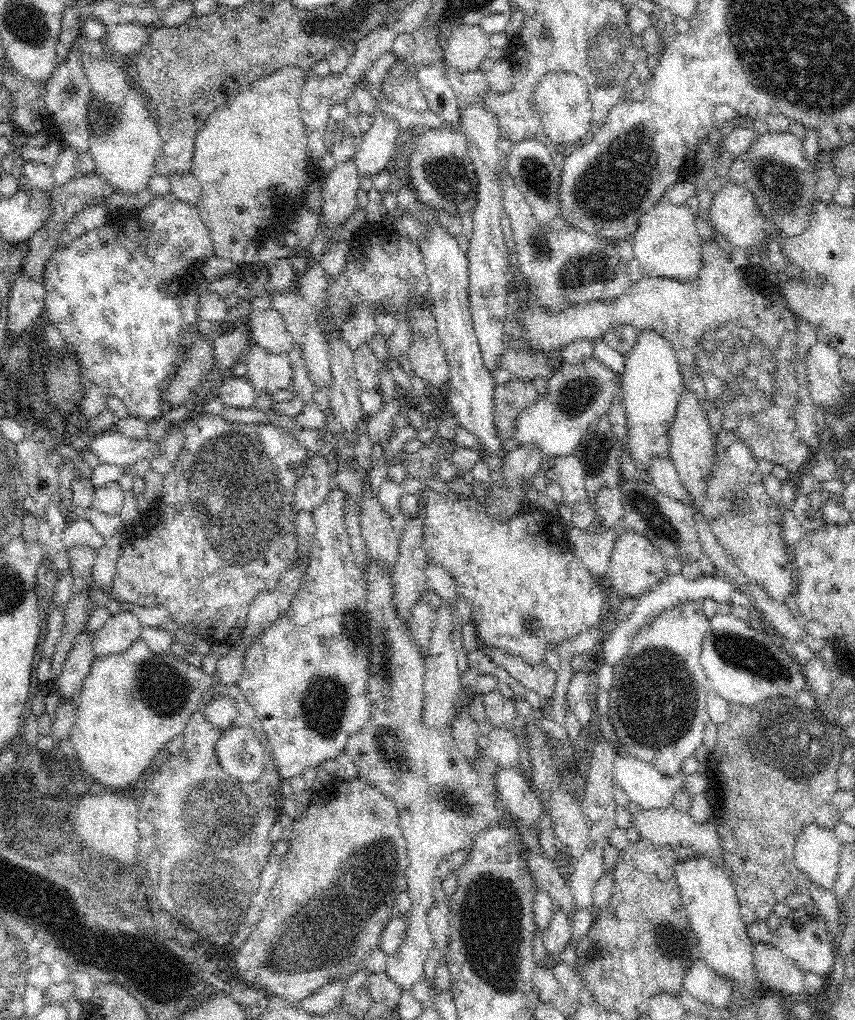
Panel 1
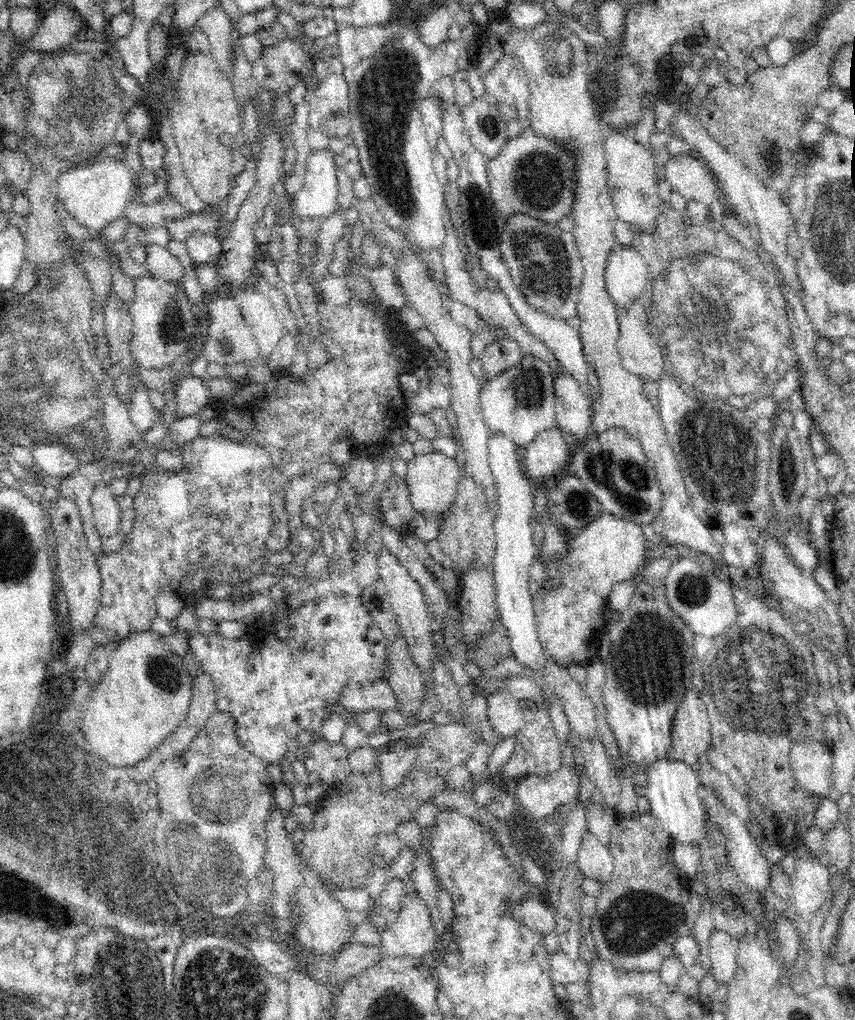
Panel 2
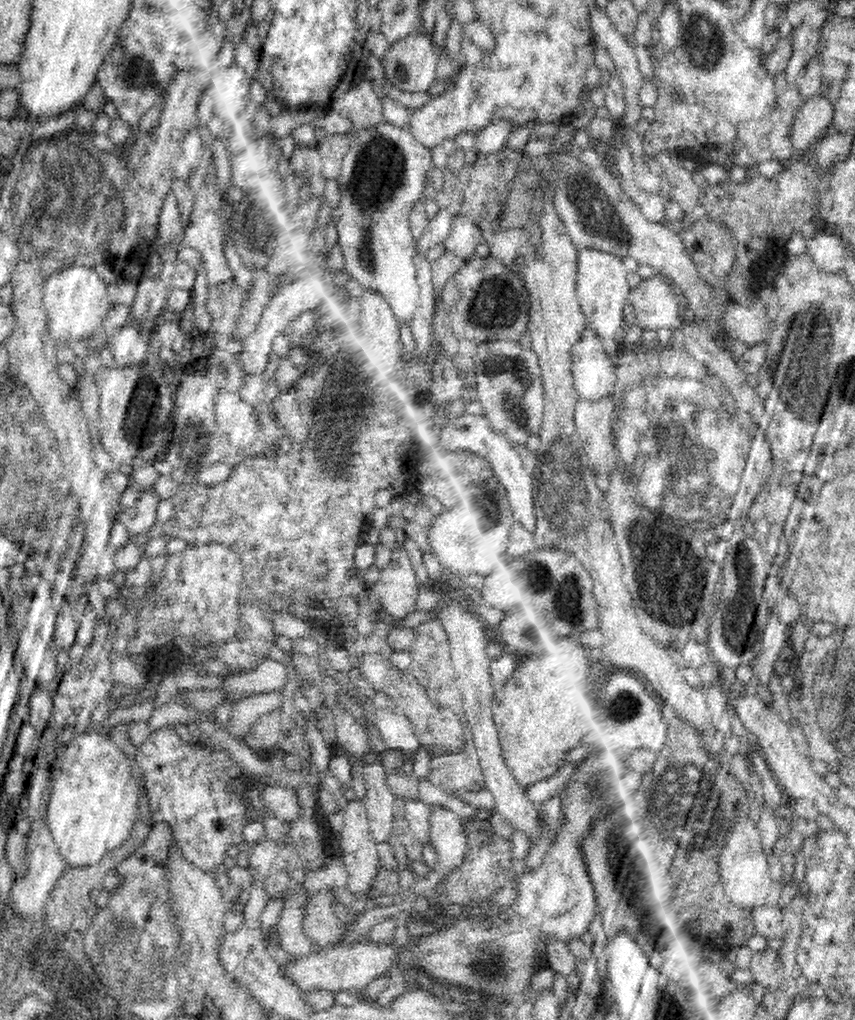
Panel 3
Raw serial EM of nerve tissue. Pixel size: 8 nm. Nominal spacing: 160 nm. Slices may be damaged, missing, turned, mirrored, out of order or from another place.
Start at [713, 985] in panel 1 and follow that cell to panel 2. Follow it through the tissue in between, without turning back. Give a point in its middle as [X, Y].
[722, 950]

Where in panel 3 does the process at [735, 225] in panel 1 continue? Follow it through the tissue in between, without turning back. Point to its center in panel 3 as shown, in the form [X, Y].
[656, 308]

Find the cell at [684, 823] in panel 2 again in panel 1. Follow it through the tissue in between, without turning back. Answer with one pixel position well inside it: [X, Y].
[641, 782]

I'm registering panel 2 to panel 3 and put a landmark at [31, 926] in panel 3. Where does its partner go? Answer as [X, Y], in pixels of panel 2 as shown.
[89, 835]

